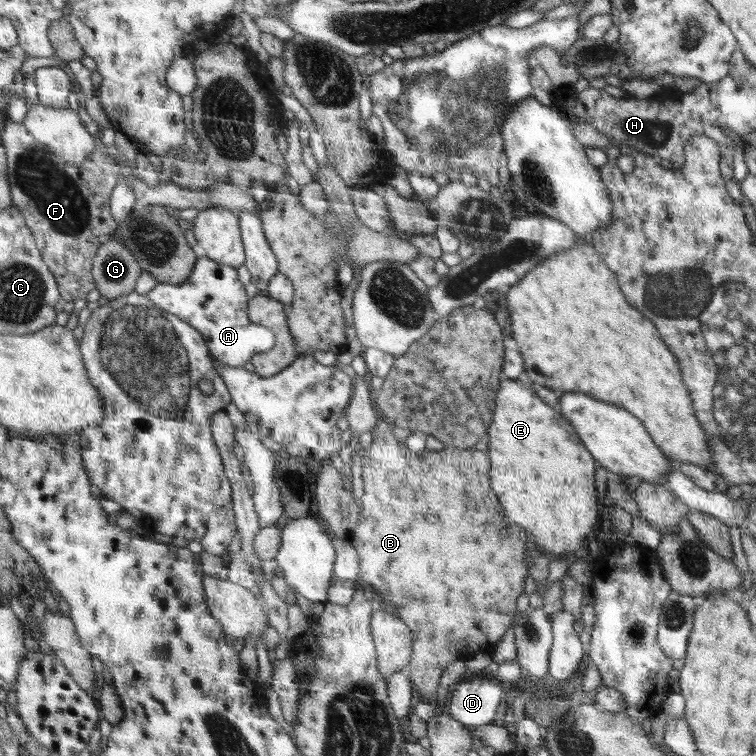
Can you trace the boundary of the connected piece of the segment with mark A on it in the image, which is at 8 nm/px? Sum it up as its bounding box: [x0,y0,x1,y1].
[146,255,276,366]

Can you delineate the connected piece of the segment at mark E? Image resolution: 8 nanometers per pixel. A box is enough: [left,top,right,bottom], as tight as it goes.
[489,379,598,559]

